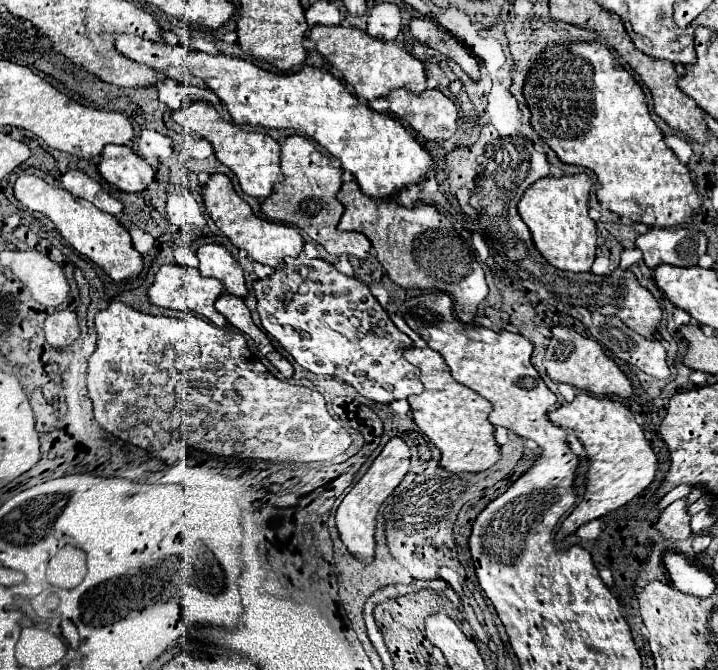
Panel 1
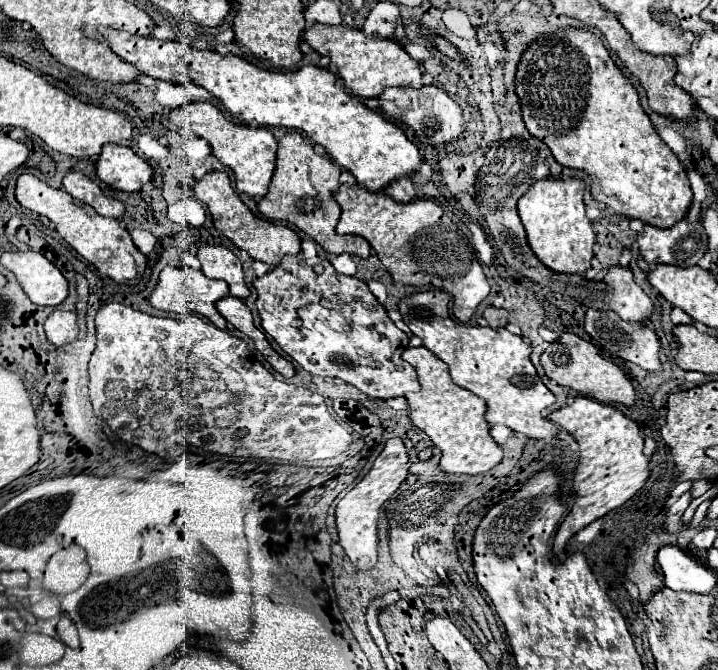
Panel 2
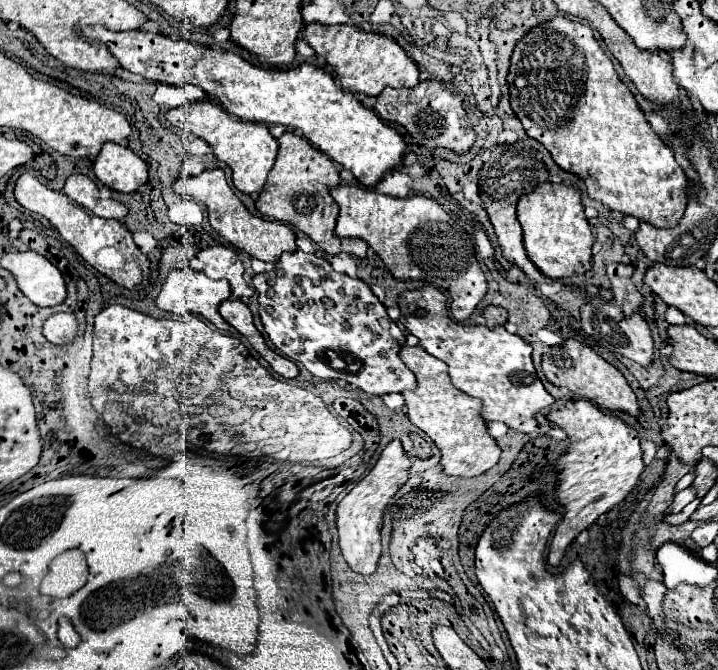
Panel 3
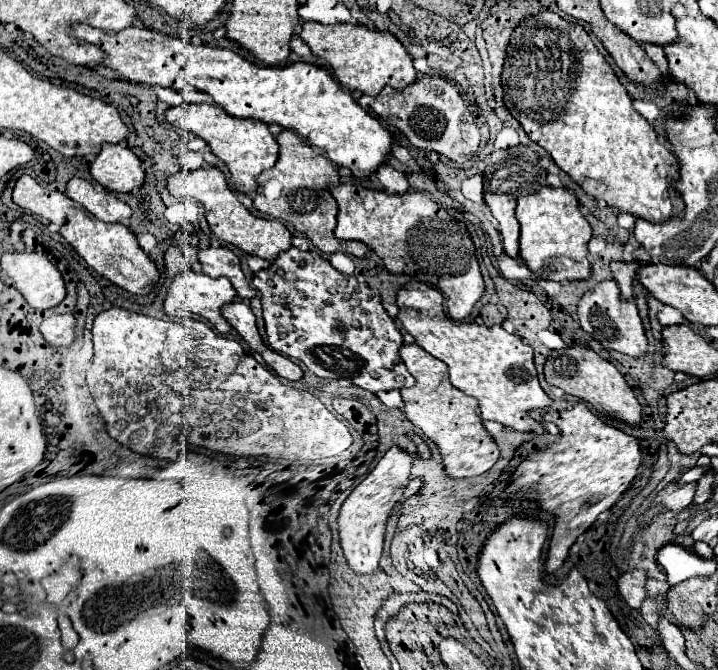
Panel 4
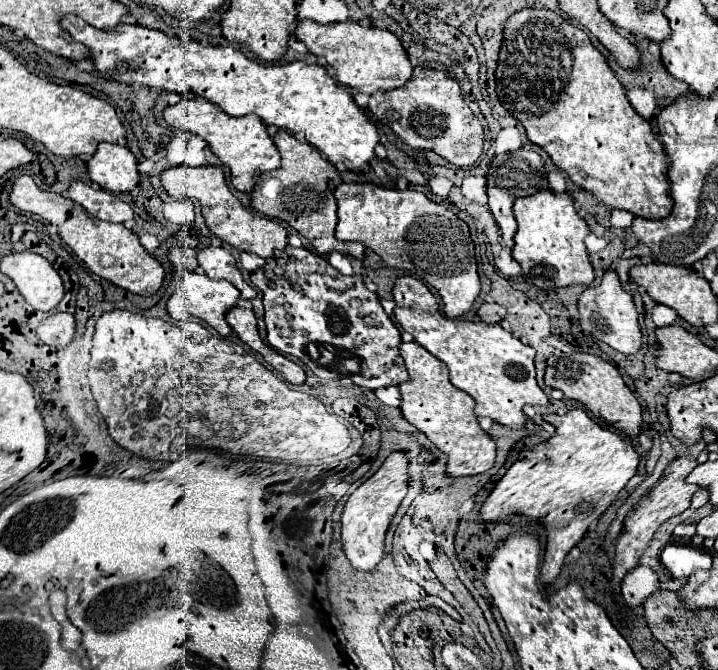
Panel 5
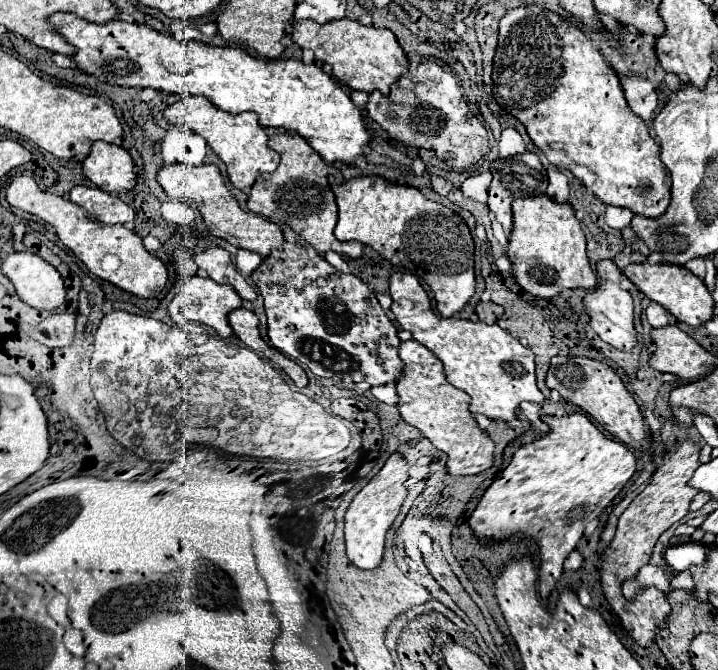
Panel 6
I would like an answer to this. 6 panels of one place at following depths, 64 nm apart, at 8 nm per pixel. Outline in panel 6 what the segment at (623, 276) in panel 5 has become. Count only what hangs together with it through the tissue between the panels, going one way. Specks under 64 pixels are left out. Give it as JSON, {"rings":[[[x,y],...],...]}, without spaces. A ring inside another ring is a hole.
{"rings":[[[632,252],[632,254],[618,254],[616,258],[614,258],[614,264],[620,268],[620,270],[624,270],[628,264],[634,264],[634,262],[644,262],[646,258],[642,256],[642,254],[638,254],[638,252]]]}

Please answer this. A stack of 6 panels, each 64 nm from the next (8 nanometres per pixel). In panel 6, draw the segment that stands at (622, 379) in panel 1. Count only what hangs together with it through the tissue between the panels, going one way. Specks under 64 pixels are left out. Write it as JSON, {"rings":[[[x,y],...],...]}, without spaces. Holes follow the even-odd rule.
{"rings":[[[554,356],[550,360],[550,370],[546,374],[546,386],[550,390],[558,390],[566,402],[572,402],[586,410],[596,422],[604,426],[616,440],[624,442],[628,448],[642,448],[642,440],[648,436],[640,406],[626,390],[620,376],[600,360],[584,358],[584,356]]]}

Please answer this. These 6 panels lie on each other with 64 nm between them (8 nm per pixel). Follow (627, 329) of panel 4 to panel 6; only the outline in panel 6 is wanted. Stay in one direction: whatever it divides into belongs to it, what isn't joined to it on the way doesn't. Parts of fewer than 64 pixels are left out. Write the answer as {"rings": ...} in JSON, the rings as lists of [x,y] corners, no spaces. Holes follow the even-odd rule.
{"rings":[[[602,260],[602,262],[598,262],[596,268],[598,268],[600,284],[584,296],[584,310],[590,316],[590,328],[610,346],[614,346],[622,352],[630,352],[638,342],[636,340],[636,328],[634,328],[632,296],[620,288],[622,272],[618,272],[618,268],[612,260]]]}

